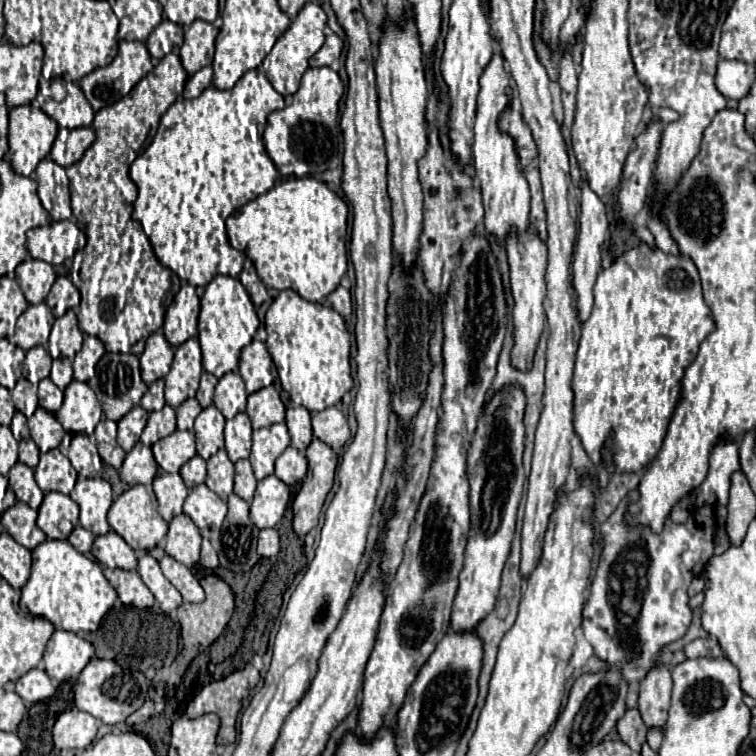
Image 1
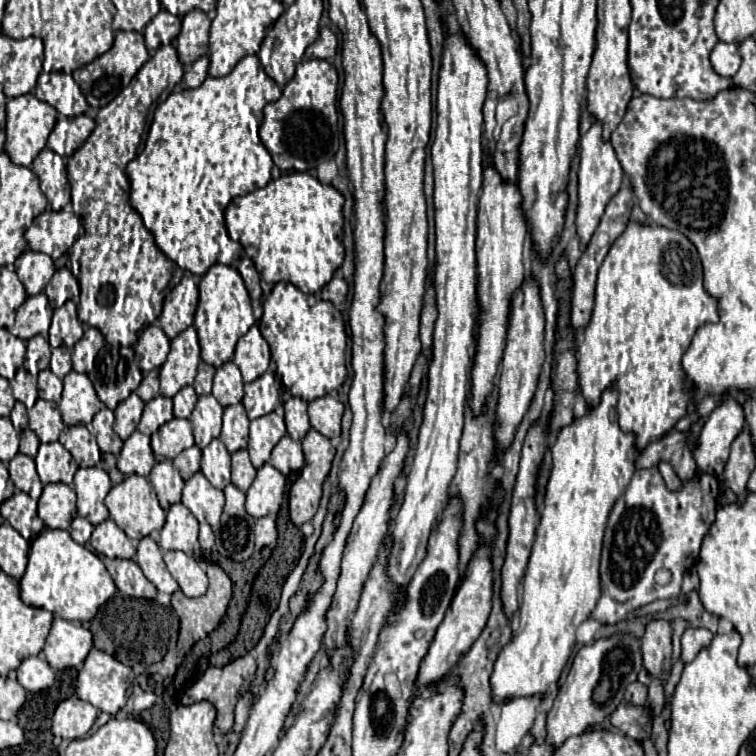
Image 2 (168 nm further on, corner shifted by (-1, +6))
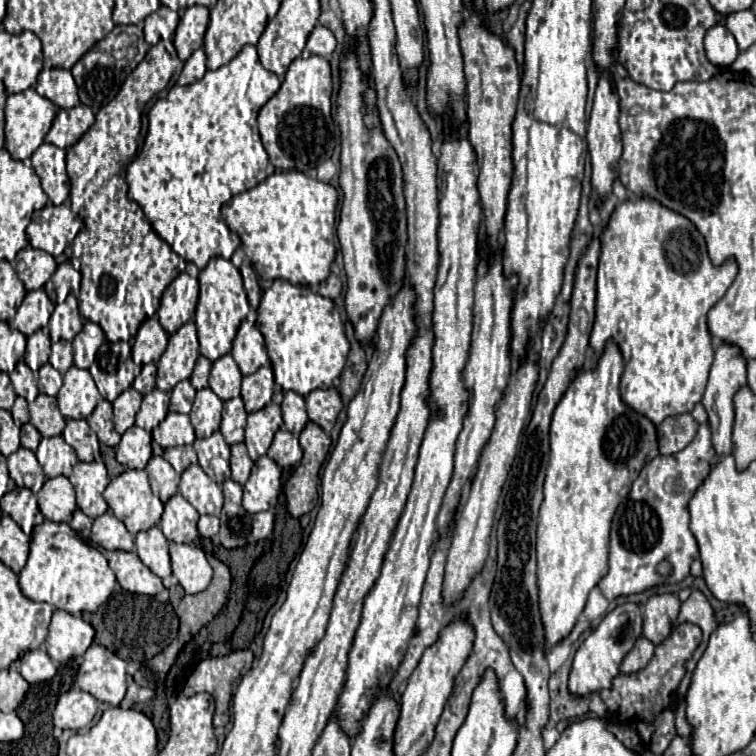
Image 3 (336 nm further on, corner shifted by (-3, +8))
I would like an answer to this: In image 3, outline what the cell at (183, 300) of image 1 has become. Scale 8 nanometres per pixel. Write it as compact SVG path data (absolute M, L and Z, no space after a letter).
M182 272L178 278L170 282L170 286L164 290L158 318L162 328L168 334L174 334L182 324L186 324L196 310L198 304L198 280Z

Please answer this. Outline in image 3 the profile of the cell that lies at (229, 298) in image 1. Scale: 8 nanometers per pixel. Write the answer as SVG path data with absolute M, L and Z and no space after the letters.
M222 256L212 258L206 264L206 268L200 270L198 282L200 282L200 298L198 298L198 306L196 306L196 314L194 314L194 324L198 330L200 354L214 362L220 356L230 352L236 330L238 330L240 322L246 318L250 304L248 304L248 298L246 298L246 292L242 286L240 270L230 260L224 260Z

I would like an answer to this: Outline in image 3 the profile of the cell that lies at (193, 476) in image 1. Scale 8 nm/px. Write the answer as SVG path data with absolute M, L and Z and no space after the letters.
M180 446L180 448L166 448L162 454L164 460L172 464L176 472L184 472L190 464L196 464L196 452L192 446Z

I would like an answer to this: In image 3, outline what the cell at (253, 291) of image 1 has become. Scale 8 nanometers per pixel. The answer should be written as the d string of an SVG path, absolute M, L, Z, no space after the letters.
M248 262L240 266L240 274L242 274L242 278L244 278L244 290L246 290L250 308L256 310L256 308L258 308L258 302L260 302L260 286L258 286L256 274L254 274L254 270L252 270L252 266L250 266Z

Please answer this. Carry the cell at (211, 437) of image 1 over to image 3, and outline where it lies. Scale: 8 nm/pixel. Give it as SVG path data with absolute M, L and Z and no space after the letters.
M202 388L196 392L190 410L196 438L206 438L220 428L220 412L222 412L222 400L210 388Z

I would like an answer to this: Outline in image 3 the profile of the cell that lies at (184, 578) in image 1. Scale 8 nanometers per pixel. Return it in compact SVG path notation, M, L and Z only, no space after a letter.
M170 544L172 574L178 578L186 594L198 594L208 588L212 580L212 568L202 548L194 544Z

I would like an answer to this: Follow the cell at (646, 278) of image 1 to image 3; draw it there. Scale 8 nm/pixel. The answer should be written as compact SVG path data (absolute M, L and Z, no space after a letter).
M648 196L618 204L600 234L600 244L596 320L590 336L590 346L594 350L592 364L600 356L604 342L612 338L620 346L626 362L622 374L622 400L628 406L648 416L654 424L660 424L664 418L674 414L692 412L692 408L702 400L714 360L714 338L706 320L708 310L734 282L738 274L736 260L728 258L724 264L714 266L698 228L686 216L664 208L658 200L648 200Z

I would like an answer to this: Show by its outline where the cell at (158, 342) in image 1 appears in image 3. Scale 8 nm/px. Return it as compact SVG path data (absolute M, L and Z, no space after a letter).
M152 316L138 328L132 344L132 360L138 366L144 366L148 362L158 362L168 346L168 334L160 326L158 318Z

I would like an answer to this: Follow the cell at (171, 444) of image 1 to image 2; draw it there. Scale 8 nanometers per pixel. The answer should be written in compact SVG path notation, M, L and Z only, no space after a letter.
M172 418L158 432L152 434L152 450L156 456L174 460L182 450L194 446L190 420Z

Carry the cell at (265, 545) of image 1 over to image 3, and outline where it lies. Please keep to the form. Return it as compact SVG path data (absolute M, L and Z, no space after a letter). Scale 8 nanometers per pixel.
M258 512L252 520L252 536L254 540L264 540L272 534L274 528L274 514L272 512Z

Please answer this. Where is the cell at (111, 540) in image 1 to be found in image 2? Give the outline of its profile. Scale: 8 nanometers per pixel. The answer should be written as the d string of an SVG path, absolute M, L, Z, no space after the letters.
M106 520L98 524L90 538L92 548L108 558L134 558L136 548L134 542L116 526L114 520Z

